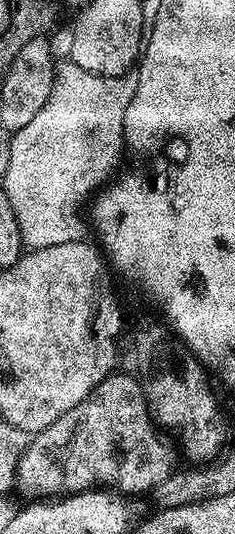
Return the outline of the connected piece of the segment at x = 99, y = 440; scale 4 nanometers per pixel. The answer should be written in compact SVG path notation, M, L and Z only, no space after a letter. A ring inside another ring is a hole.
M132 372L110 373L95 391L79 407L71 407L67 415L59 415L51 427L36 434L28 442L25 452L18 461L16 484L29 493L37 495L68 495L70 493L85 493L88 489L108 487L122 495L129 493L148 494L163 479L173 474L175 462L173 453L165 446L162 430L149 411L142 382Z

